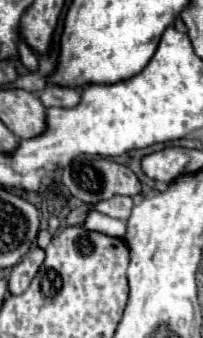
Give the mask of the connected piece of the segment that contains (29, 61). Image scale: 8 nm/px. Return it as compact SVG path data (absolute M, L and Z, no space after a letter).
M19 37L19 57L21 57L21 61L23 61L23 65L25 65L27 69L31 69L31 71L37 69L37 59L35 59L31 47L25 43L23 37Z

